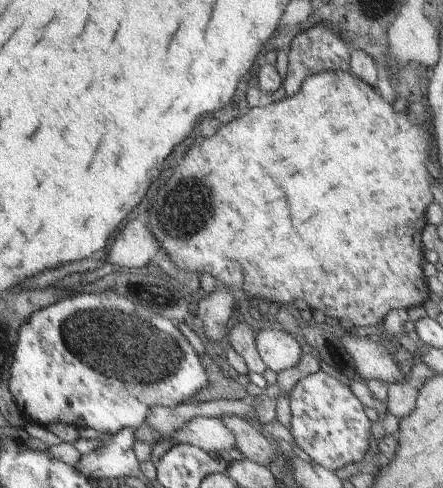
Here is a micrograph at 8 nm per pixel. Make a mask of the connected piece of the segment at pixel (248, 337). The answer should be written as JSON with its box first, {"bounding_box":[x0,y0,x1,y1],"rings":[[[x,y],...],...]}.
{"bounding_box":[229,322,266,376],"rings":[[[244,322],[236,324],[229,335],[231,341],[229,347],[233,347],[235,352],[243,357],[250,373],[257,373],[261,376],[265,372],[266,366],[256,349],[254,341],[256,336],[257,333],[252,332]]]}

